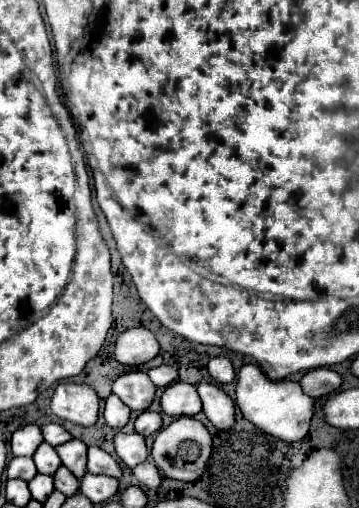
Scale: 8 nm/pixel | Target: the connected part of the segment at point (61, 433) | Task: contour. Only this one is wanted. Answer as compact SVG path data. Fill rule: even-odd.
M55 422L41 426L41 432L43 432L45 442L51 446L59 446L59 444L65 444L67 440L71 440L71 434L61 424L55 424Z

